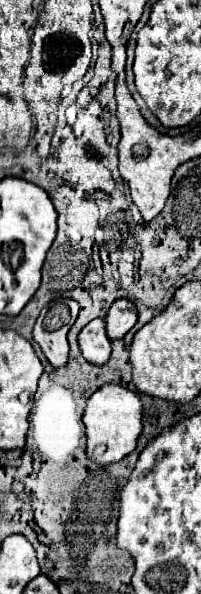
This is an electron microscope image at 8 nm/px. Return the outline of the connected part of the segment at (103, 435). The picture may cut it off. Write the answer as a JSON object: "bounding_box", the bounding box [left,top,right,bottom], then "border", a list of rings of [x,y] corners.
{"bounding_box":[84,385,142,465],"border":[[[102,385],[88,399],[84,409],[84,425],[88,437],[88,459],[98,465],[118,463],[136,449],[136,439],[142,431],[142,403],[134,391],[128,391],[122,385]]]}

